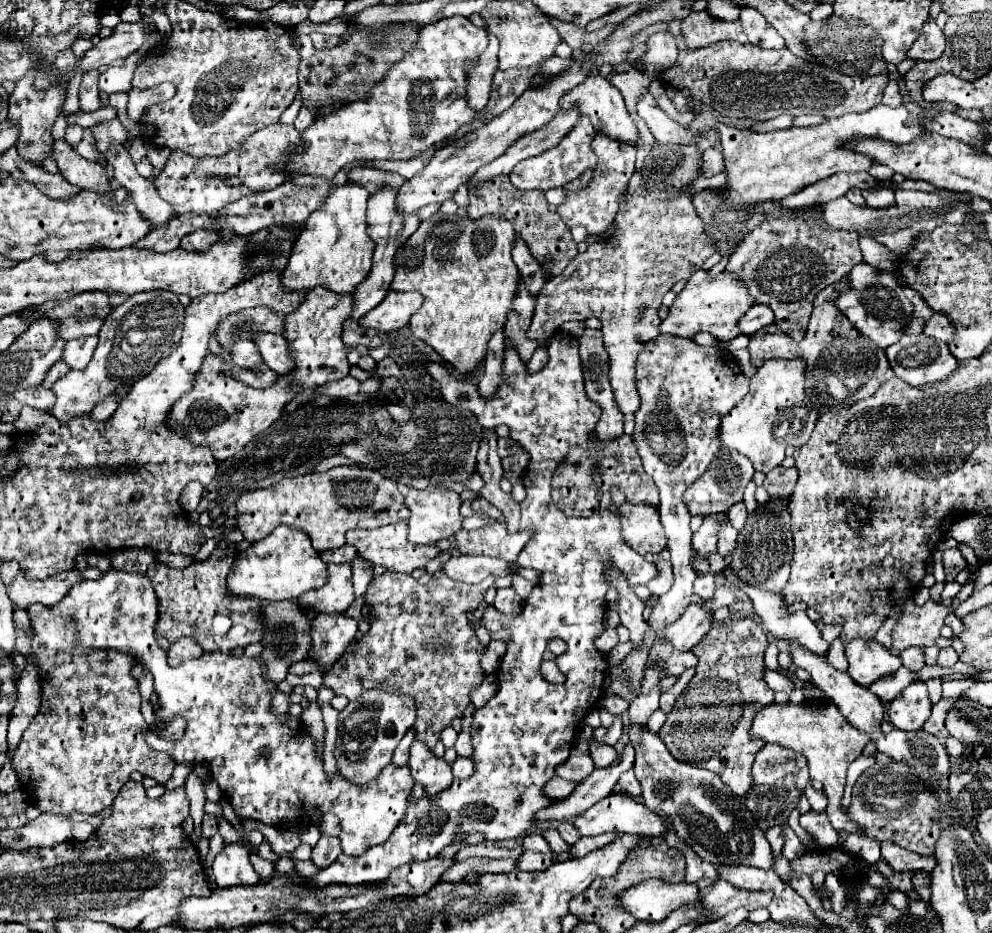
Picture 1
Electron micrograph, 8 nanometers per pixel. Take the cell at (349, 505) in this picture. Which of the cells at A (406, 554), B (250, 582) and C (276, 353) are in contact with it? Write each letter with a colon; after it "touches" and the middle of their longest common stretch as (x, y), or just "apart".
A: touches (372, 528)
B: touches (294, 528)
C: apart

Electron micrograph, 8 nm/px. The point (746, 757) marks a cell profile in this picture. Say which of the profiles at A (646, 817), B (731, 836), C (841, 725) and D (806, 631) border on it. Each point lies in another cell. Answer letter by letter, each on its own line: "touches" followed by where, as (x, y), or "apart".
A: apart
B: touches (699, 766)
C: touches (753, 720)
D: touches (762, 627)

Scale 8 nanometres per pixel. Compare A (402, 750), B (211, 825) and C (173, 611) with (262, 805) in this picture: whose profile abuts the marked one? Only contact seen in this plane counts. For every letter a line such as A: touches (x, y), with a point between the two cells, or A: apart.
A: touches (398, 766)
B: apart
C: touches (152, 590)

